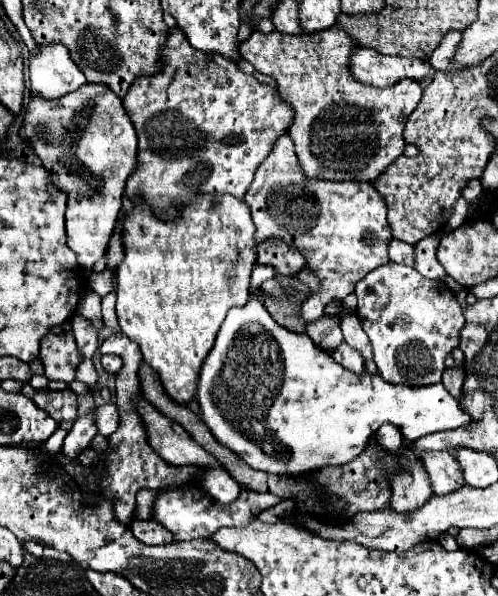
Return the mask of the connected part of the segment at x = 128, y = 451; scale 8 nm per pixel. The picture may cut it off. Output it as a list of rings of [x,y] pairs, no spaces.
[[[118,334],[116,342],[104,342],[100,346],[100,352],[104,354],[118,354],[124,360],[122,370],[116,376],[116,394],[118,394],[118,412],[120,412],[120,428],[108,438],[108,450],[102,454],[102,466],[104,466],[104,478],[100,484],[100,490],[104,496],[108,496],[114,502],[116,518],[124,524],[128,524],[134,518],[136,510],[136,492],[140,488],[170,488],[178,486],[182,482],[188,482],[198,476],[200,468],[196,466],[170,466],[164,462],[148,444],[144,424],[134,410],[134,396],[140,396],[140,384],[138,384],[138,366],[142,362],[140,348],[126,338],[126,334]]]

